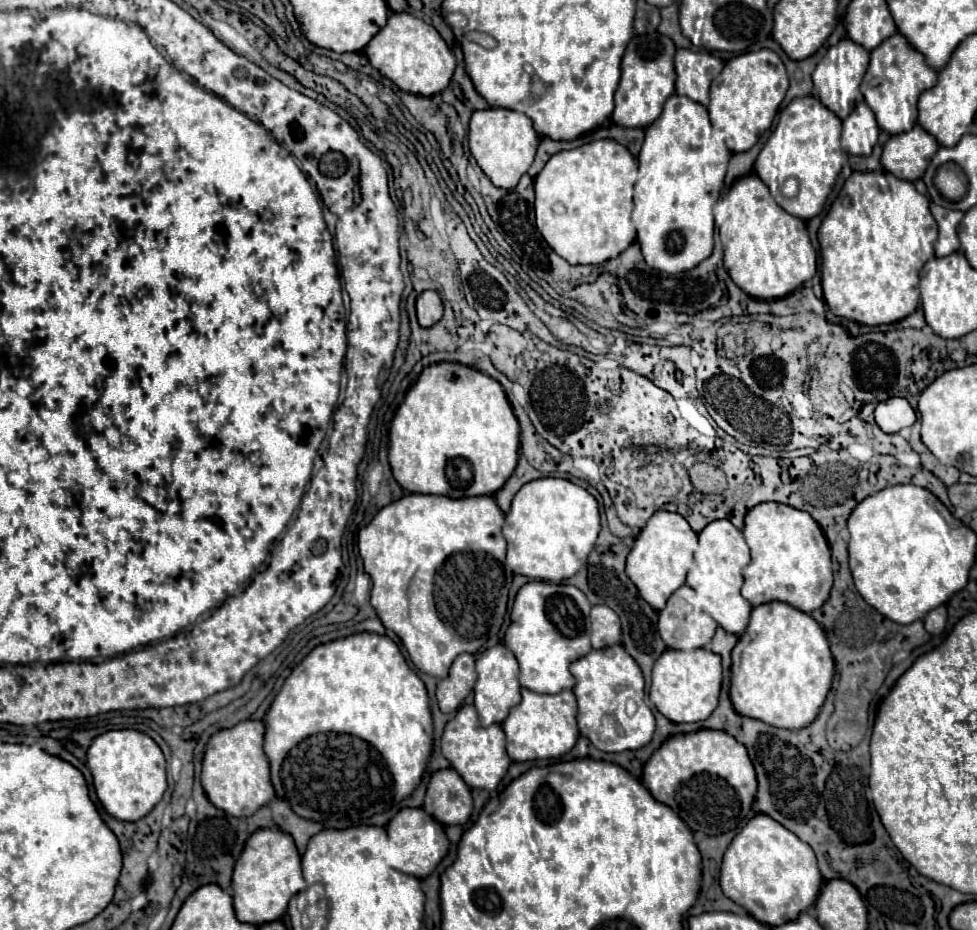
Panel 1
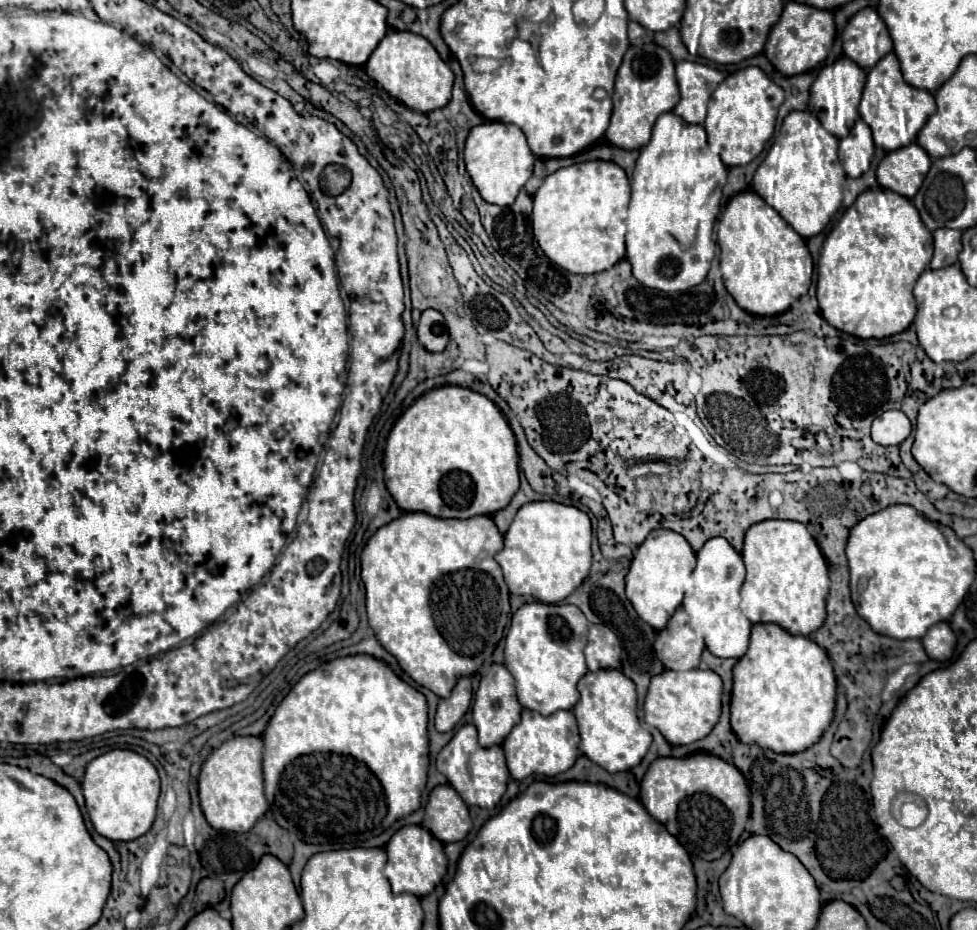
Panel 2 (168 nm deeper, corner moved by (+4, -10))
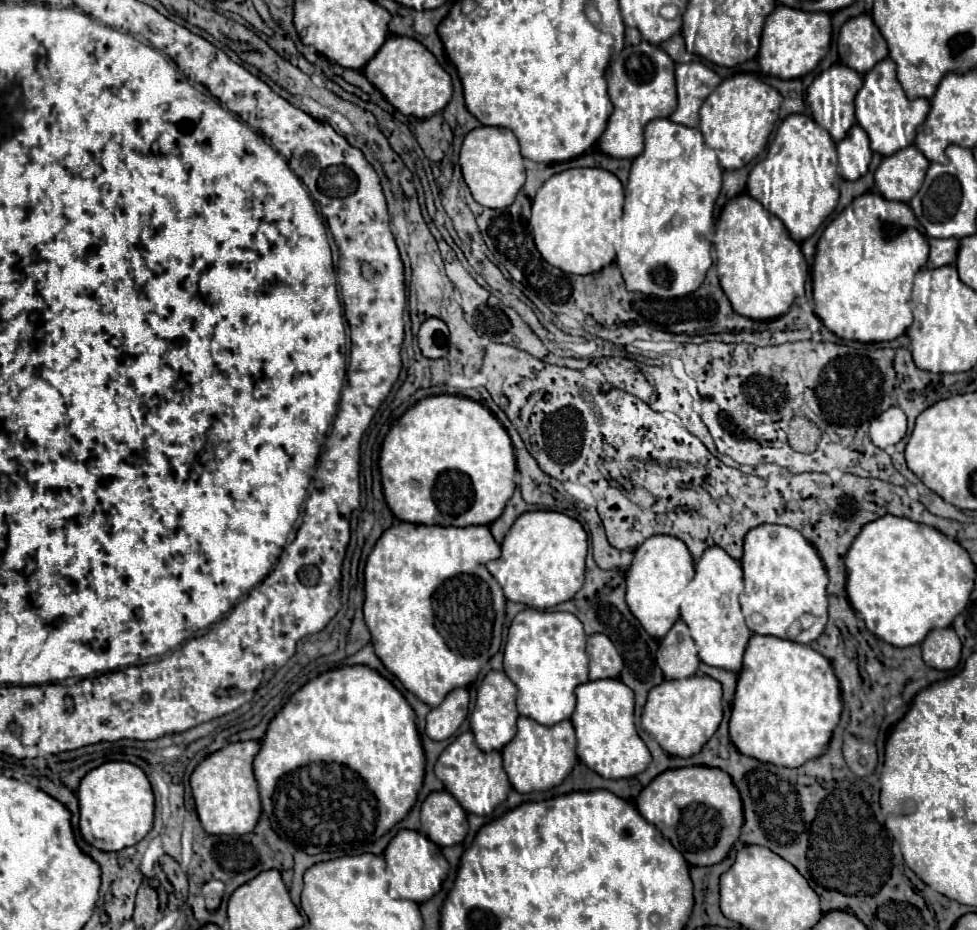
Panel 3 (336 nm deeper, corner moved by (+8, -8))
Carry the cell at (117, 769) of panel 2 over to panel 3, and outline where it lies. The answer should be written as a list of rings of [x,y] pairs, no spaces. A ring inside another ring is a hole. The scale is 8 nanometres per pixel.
[[[109,761],[93,771],[89,771],[83,779],[81,785],[77,789],[77,799],[79,799],[79,831],[83,841],[87,841],[89,845],[93,845],[95,849],[113,853],[113,851],[121,851],[125,847],[131,847],[135,843],[139,843],[153,827],[153,791],[151,785],[145,777],[145,773],[137,767],[131,765],[127,761]]]

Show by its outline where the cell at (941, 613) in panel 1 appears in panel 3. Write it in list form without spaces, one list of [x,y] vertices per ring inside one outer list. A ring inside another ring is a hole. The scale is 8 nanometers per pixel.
[[[951,627],[945,631],[931,631],[925,643],[921,643],[921,649],[923,661],[939,671],[955,669],[961,659],[961,641]]]

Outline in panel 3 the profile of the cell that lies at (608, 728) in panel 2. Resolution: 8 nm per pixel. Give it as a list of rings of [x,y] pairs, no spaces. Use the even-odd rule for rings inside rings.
[[[619,679],[587,681],[575,689],[577,707],[571,723],[577,733],[579,759],[605,779],[627,779],[645,771],[651,763],[651,753],[635,729],[633,691]]]

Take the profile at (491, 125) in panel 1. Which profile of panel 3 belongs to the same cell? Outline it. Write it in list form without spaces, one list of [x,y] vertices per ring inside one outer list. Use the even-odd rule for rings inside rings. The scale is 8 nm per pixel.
[[[477,127],[469,131],[463,139],[459,165],[473,199],[489,209],[509,207],[525,183],[525,161],[519,153],[517,137],[503,127]]]

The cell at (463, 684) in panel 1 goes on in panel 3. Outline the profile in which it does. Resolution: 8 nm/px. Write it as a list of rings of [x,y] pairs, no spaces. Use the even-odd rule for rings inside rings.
[[[467,689],[451,691],[439,707],[429,711],[425,735],[433,741],[449,739],[459,729],[459,725],[465,721],[467,709],[469,709]]]

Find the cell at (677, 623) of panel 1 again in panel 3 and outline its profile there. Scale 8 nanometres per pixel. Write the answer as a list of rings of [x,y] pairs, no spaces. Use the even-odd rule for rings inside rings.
[[[677,621],[667,637],[661,639],[657,665],[661,667],[665,679],[687,679],[695,675],[699,667],[699,655],[683,621]]]

